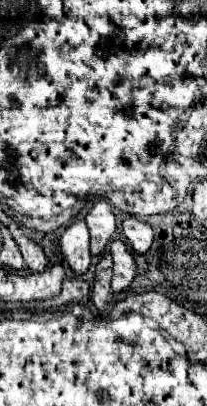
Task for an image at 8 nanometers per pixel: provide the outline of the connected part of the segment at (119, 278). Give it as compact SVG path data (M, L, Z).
M111 241L109 251L113 255L113 279L111 279L111 289L113 291L123 291L129 287L129 283L135 277L137 265L133 259L133 253L127 249L125 243L121 241Z

